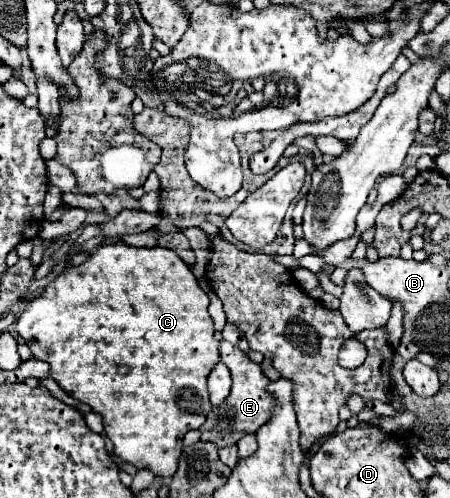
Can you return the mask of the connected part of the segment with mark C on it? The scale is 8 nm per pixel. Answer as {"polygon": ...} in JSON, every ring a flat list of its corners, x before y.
{"polygon":[[116,241,116,243,96,247,82,265,66,267,44,289,44,293,40,297,32,299,26,305,26,309,18,317,16,331,26,341,26,345,32,349,34,357,40,361,46,361,50,365,50,377,66,393,72,395,74,399,82,401,82,403,88,403,92,407,92,411,102,417,104,433,114,443,114,453,120,459,124,459,126,463,132,463,136,469,148,469,154,475,162,477,164,481,170,481,172,475,176,473,176,467,178,467,184,435,190,429,200,429,200,425,206,421,208,411,212,409,212,403,208,399,208,389,206,389,206,377,212,371,212,367,220,361,220,355,218,355,218,341,214,339,214,325,212,325,212,319,208,315,208,305,210,305,208,295,200,289,194,273,180,257,176,257,176,253,172,253,170,249,164,249,164,247,146,249,146,247,130,247,124,241]]}

